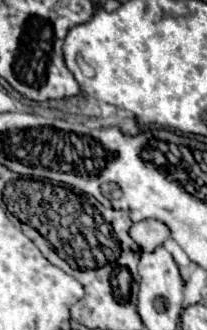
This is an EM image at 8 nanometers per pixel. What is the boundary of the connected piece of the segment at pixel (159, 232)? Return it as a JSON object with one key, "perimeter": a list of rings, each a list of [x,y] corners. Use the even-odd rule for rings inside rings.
{"perimeter":[[[141,220],[135,222],[129,230],[129,236],[145,250],[151,252],[155,246],[163,244],[163,240],[169,238],[169,228],[159,220]]]}

